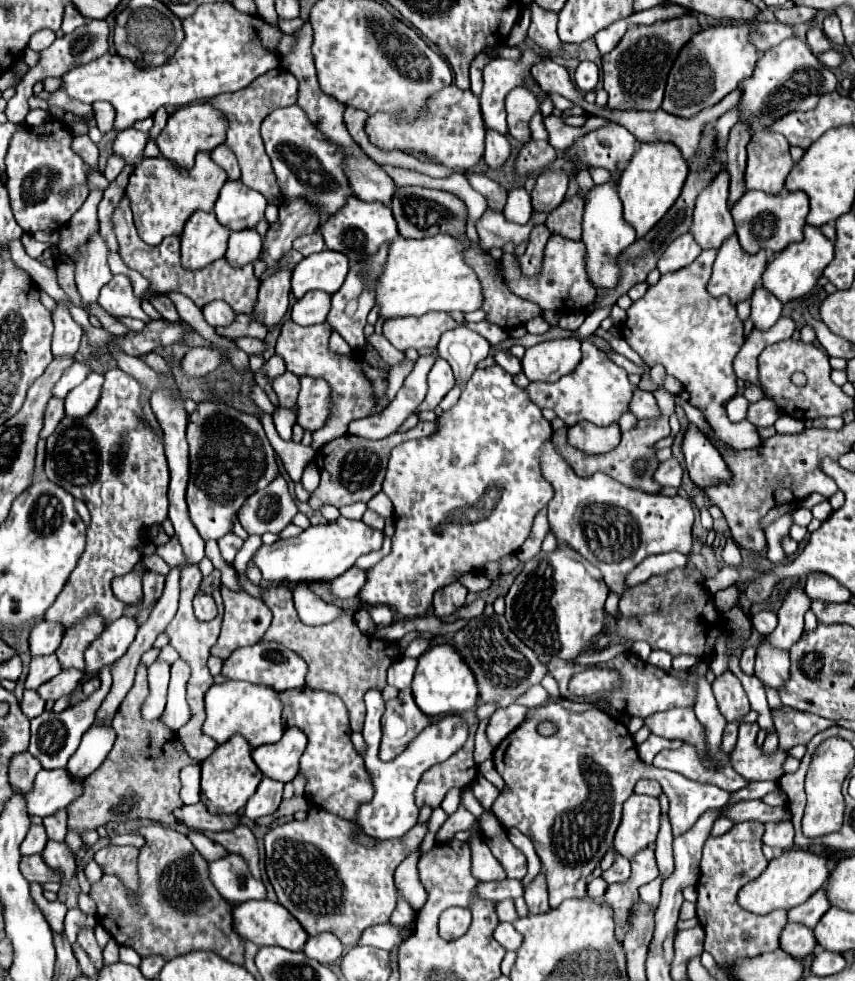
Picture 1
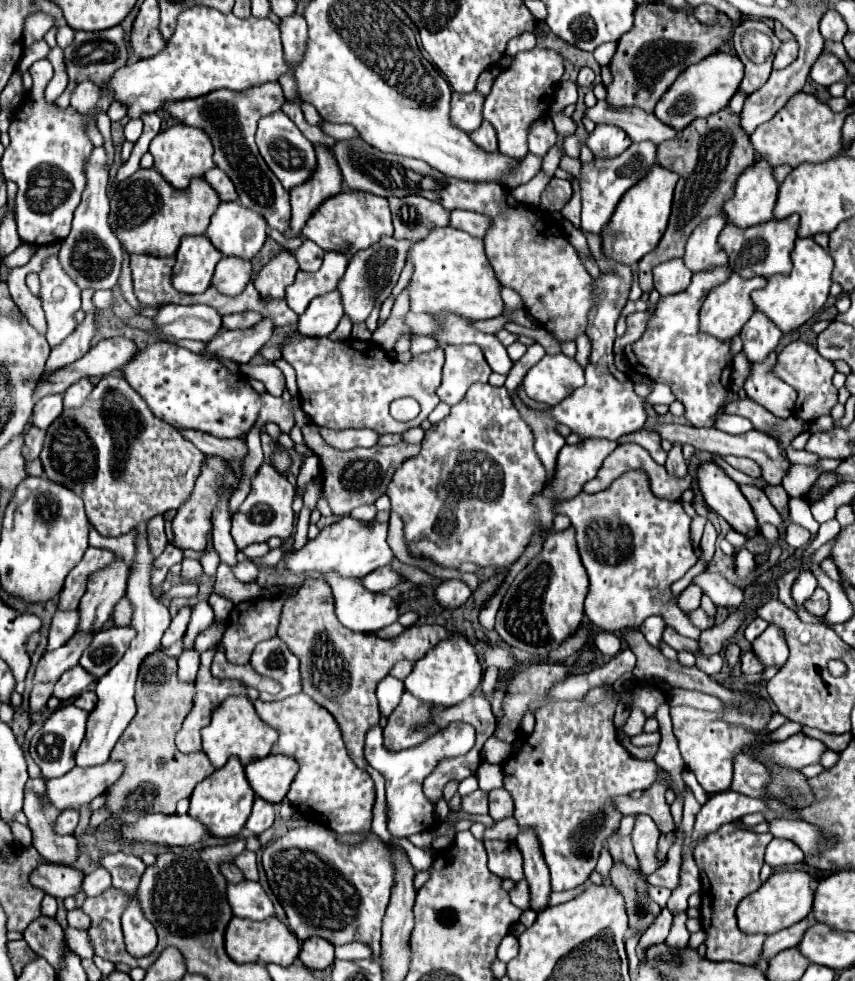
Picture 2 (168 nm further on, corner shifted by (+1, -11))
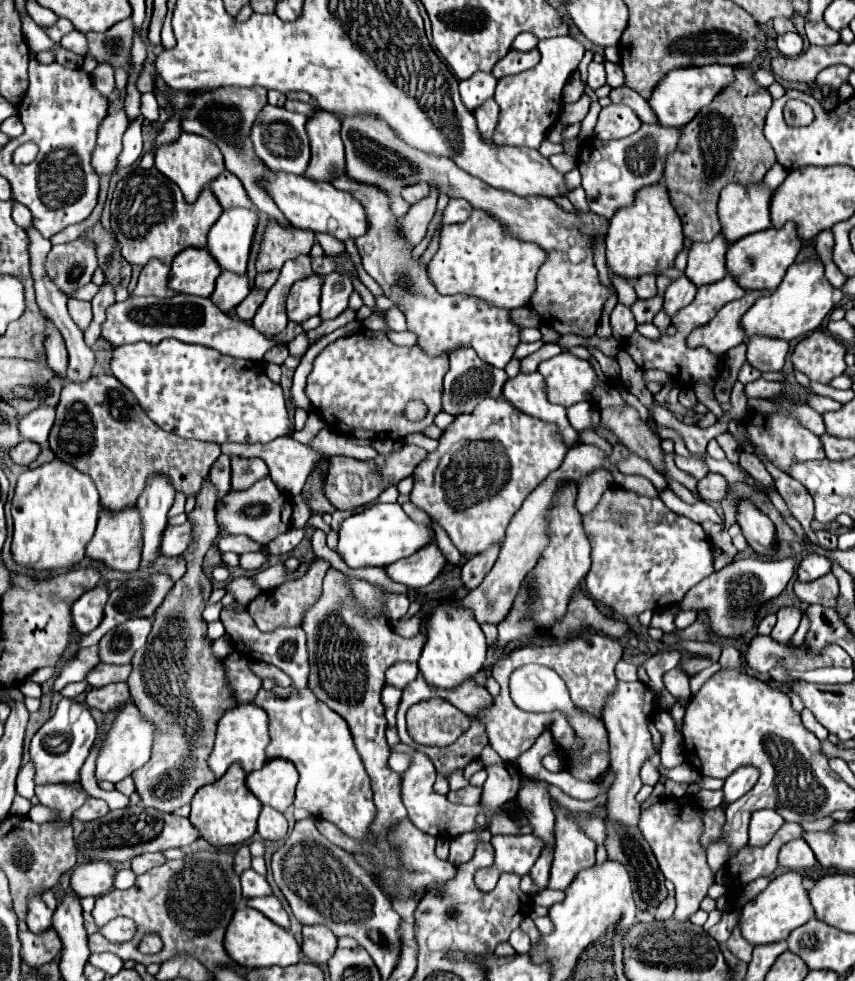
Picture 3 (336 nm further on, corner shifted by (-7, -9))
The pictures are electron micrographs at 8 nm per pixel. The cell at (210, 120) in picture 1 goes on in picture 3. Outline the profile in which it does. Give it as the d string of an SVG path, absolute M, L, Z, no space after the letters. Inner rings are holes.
M182 132L182 136L172 144L172 146L164 146L164 150L156 150L154 152L156 156L156 168L166 176L170 178L174 184L178 184L178 188L182 190L184 194L184 200L188 204L196 202L198 194L214 180L218 178L226 168L224 168L224 158L218 150L216 144L212 142L206 142L206 138L200 138L196 134L188 134L188 132Z

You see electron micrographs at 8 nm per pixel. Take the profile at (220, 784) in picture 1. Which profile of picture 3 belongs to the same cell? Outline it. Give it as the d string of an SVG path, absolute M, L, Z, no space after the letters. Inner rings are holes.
M232 764L222 778L196 792L196 796L192 798L190 822L192 826L196 826L196 830L208 844L216 848L234 846L246 842L256 832L256 820L260 810L262 804L246 786L246 772L238 764Z

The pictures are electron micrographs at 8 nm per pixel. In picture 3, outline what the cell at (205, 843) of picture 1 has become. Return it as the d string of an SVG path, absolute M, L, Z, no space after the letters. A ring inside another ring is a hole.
M252 868L246 870L246 872L240 876L240 880L242 880L242 896L244 896L246 900L248 900L248 898L258 898L258 896L268 896L268 894L272 894L272 888L270 888L270 884L266 882L266 878L260 876L260 874L256 874Z

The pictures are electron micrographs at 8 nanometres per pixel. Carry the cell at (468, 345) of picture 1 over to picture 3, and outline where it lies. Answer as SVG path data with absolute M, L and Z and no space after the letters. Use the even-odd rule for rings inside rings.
M460 348L454 350L450 354L450 370L444 376L444 396L442 396L442 408L444 412L452 414L452 416L460 416L460 414L468 414L476 408L480 398L494 398L498 400L502 394L502 386L508 380L504 370L496 370L494 366L488 366L486 362L480 362L480 358L476 358L474 350L468 348Z

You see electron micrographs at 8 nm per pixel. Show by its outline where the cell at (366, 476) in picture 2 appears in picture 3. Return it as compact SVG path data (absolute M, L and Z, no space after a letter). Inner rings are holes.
M406 444L400 452L376 458L376 460L368 460L368 462L360 462L348 456L334 456L330 460L330 470L324 482L324 496L328 498L328 502L338 508L338 510L356 510L360 506L372 504L388 486L398 484L402 478L410 476L414 472L414 468L428 456L428 452L420 446L412 446Z

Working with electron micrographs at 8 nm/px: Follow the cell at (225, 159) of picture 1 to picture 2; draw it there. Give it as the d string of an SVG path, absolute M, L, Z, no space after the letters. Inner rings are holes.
M214 166L212 170L208 170L208 172L204 174L204 178L206 178L208 184L220 194L220 200L226 200L226 202L228 202L228 200L236 200L236 198L238 198L232 180L230 180L218 166Z

